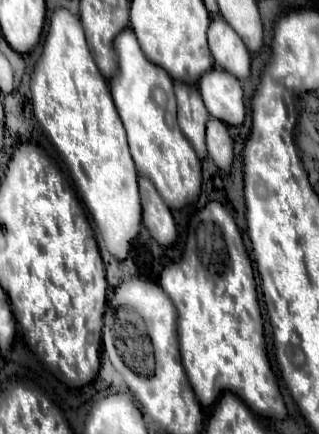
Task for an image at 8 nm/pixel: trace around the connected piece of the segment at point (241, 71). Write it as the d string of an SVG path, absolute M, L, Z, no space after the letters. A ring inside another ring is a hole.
M215 17L211 21L209 31L207 31L207 43L209 43L209 51L213 55L213 61L219 69L231 73L237 79L249 77L251 55L249 55L245 43L241 43L241 39L237 39L237 33L225 23L225 19Z

